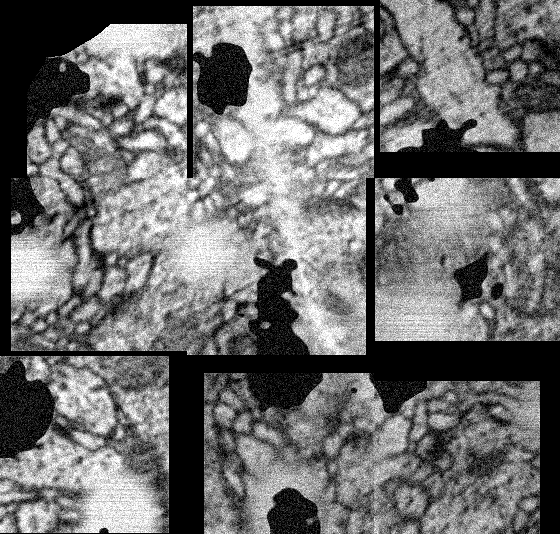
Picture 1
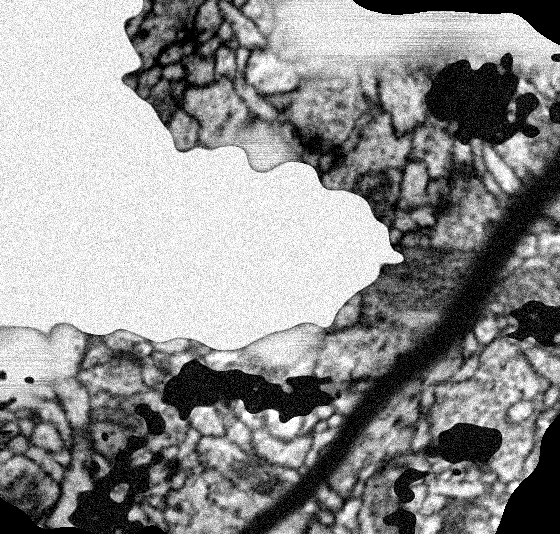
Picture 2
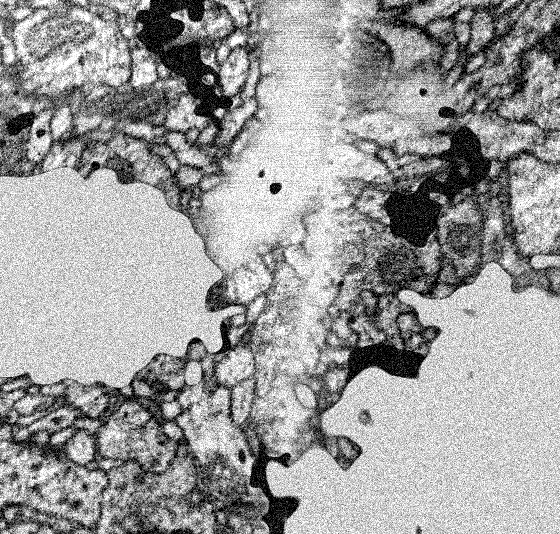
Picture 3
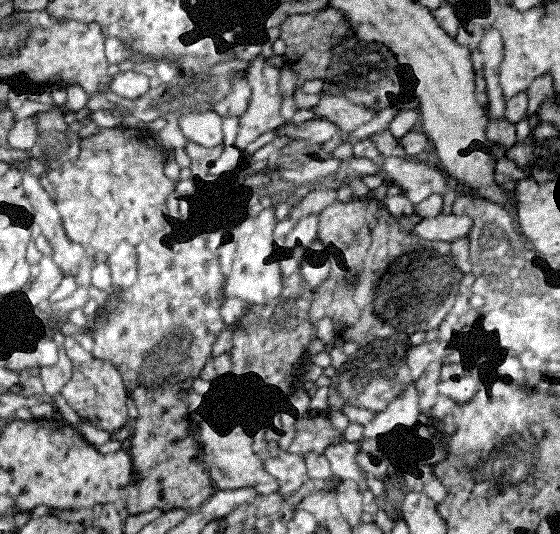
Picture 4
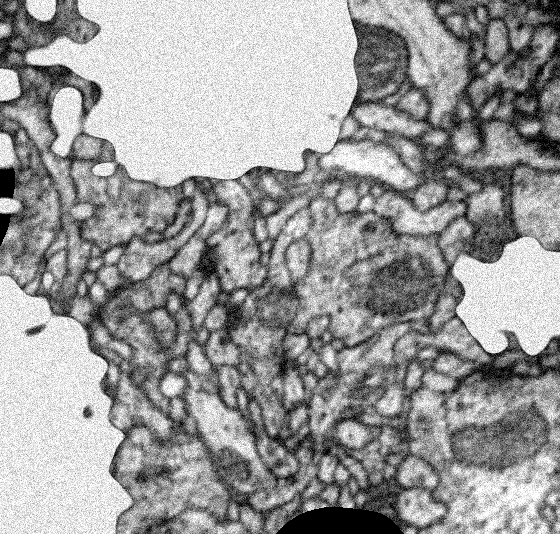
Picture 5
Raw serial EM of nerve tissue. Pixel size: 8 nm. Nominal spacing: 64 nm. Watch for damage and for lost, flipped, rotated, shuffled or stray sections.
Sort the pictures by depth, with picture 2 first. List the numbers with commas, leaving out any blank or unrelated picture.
2, 1, 4, 5, 3

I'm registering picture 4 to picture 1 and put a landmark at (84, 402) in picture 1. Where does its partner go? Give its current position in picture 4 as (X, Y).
(102, 403)

